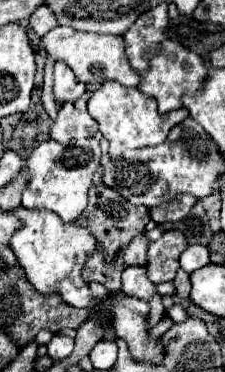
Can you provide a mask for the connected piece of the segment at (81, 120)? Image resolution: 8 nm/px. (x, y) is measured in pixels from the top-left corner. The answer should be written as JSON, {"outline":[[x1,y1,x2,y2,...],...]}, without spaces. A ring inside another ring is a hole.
{"outline":[[83,94,81,100,69,104,69,106,61,106,57,118,53,120,51,128,49,128,49,136,51,140,57,142,65,142,65,140,73,140,77,136,93,136,97,132,97,122,89,116,87,112,87,98,89,94]]}

